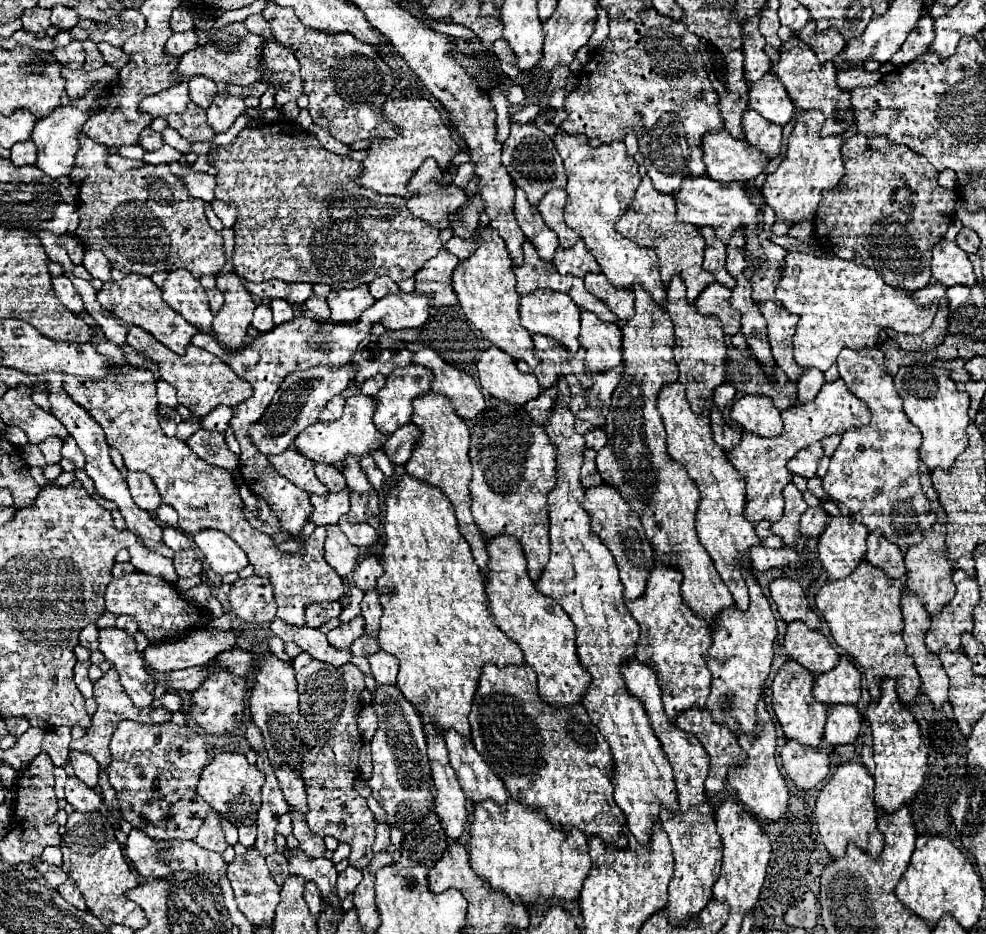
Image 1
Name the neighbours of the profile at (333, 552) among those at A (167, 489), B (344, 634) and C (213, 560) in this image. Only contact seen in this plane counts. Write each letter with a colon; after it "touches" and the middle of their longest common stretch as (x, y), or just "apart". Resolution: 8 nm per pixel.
A: touches (327, 561)
B: apart
C: apart

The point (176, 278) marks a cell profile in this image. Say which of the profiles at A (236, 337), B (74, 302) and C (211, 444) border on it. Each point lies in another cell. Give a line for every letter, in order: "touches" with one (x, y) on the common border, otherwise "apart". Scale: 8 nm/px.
A: touches (211, 323)
B: apart
C: apart

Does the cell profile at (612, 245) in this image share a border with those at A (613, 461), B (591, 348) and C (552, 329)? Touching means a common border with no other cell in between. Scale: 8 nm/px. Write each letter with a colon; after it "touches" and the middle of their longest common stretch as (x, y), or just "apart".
A: touches (651, 296)
B: apart
C: apart

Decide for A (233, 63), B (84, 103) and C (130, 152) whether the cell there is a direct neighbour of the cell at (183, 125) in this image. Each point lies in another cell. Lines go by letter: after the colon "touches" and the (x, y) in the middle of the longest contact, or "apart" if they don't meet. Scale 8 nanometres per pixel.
A: apart
B: apart
C: apart

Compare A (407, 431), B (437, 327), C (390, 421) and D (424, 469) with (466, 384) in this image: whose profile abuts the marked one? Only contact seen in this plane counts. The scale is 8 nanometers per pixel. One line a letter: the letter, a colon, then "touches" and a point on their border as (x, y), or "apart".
A: apart
B: touches (442, 357)
C: touches (428, 369)
D: touches (450, 401)

